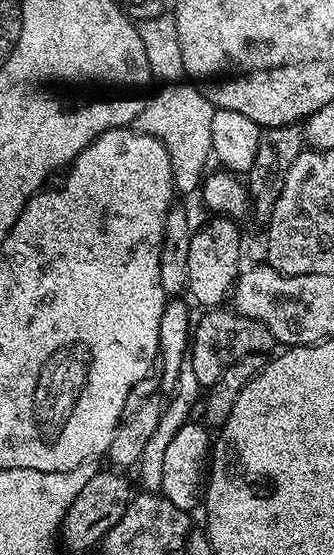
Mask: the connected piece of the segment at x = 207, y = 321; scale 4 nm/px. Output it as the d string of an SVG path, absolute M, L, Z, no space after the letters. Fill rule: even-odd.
M231 307L209 308L201 313L200 322L198 320L195 322L190 333L192 335L190 356L194 363L194 376L201 387L218 383L218 379L222 379L222 371L238 363L238 359L255 353L267 354L268 348L274 345L272 332L265 325L258 323L258 319L250 319L236 312Z

